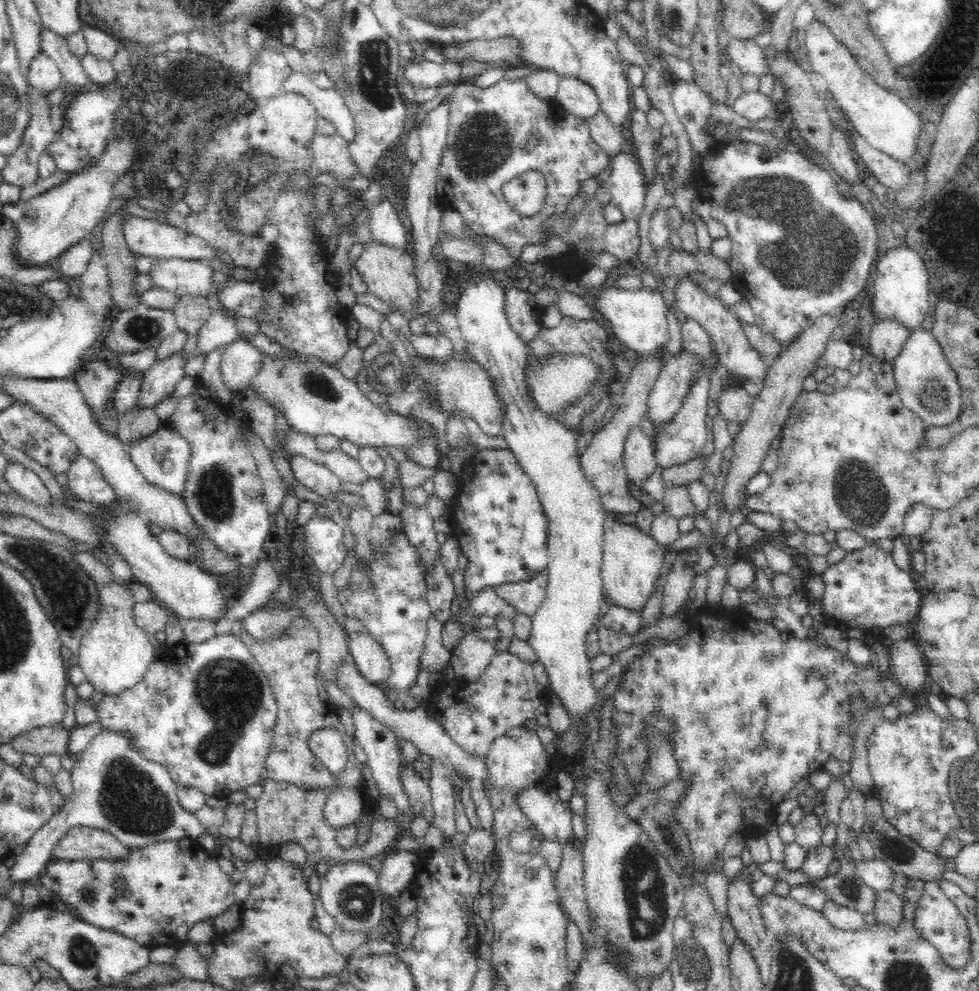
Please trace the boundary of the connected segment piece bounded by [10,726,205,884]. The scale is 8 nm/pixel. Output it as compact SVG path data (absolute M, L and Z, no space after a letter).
M101 727L88 740L88 744L76 752L77 760L71 769L73 791L67 798L68 803L62 812L55 814L46 825L42 825L42 828L32 835L24 849L17 851L16 862L10 866L10 879L14 883L37 883L53 860L53 848L72 827L104 829L132 849L145 847L156 841L180 840L186 837L196 839L205 830L196 815L180 804L177 784L172 780L168 769L148 758L138 746L135 746L135 739L131 737L129 728Z

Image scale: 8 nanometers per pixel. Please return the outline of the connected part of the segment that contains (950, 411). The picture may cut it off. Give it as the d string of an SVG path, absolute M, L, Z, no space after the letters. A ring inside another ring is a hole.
M916 329L908 333L902 350L891 367L901 405L921 421L925 430L948 425L957 418L961 409L961 390L956 373L950 369L940 345L926 329Z

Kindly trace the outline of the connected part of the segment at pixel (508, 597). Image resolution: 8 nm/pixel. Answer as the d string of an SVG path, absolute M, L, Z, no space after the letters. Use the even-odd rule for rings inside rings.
M548 567L542 568L530 580L501 584L495 587L500 598L512 604L520 613L533 616L547 593Z

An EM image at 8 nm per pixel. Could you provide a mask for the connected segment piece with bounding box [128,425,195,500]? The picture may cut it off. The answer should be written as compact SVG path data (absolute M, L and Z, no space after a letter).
M164 425L148 440L139 443L128 449L137 470L146 477L148 482L164 488L182 500L187 497L187 476L192 470L192 458L195 453L191 442L180 435L180 432Z

